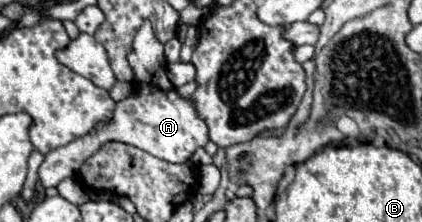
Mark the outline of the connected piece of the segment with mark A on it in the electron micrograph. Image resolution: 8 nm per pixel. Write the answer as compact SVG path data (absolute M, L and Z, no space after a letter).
M145 21L141 29L137 31L133 39L133 49L129 51L127 61L135 75L133 77L135 91L123 101L117 101L113 117L109 121L99 121L89 133L45 155L45 161L39 167L39 181L43 183L43 187L57 187L63 179L73 177L83 165L83 161L87 161L93 153L97 153L101 145L109 141L135 145L169 163L191 161L195 149L209 143L209 127L199 117L195 103L191 99L181 97L167 77L167 61L163 53L163 43L153 33L153 27L149 21Z

